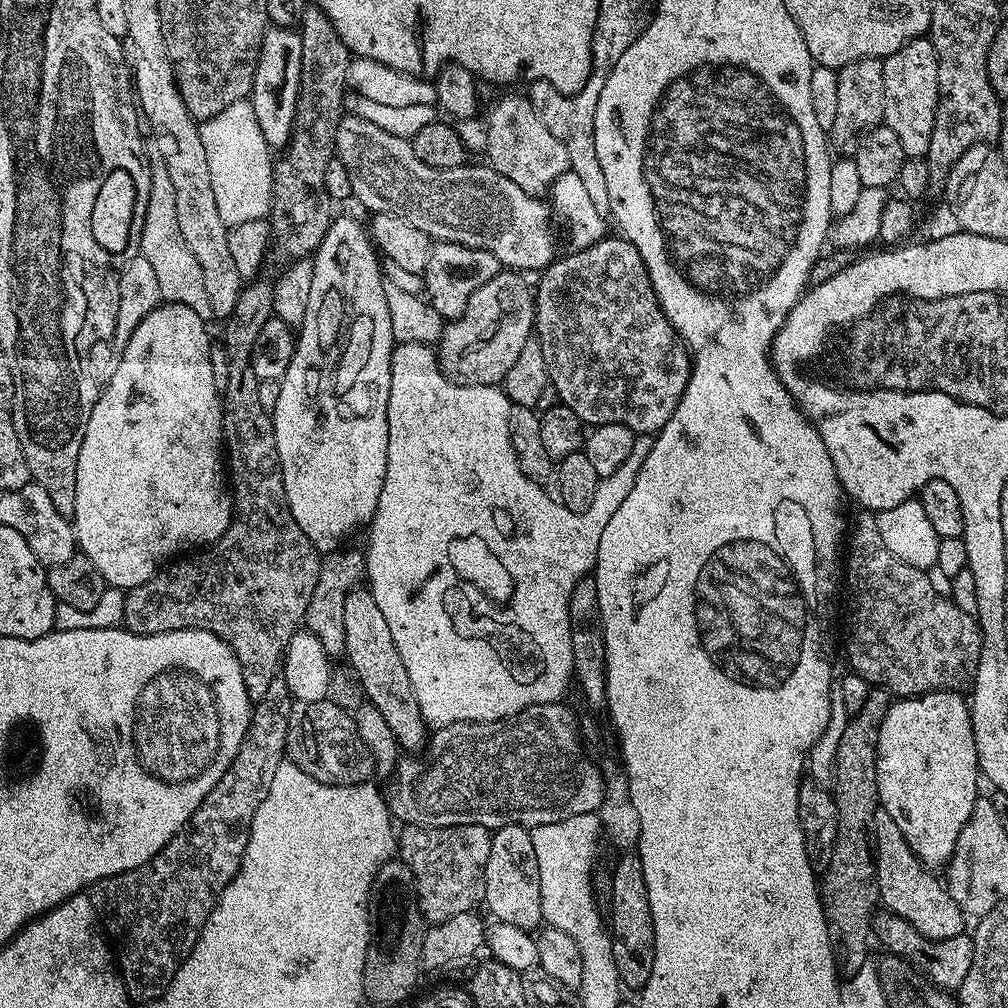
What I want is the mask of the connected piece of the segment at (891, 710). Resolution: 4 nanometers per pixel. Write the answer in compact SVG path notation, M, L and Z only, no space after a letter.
M929 694L897 699L889 706L878 734L876 785L879 807L894 818L910 850L929 870L936 870L939 864L941 867L951 860L958 834L962 826L966 826L978 799L976 776L978 780L980 763L974 742L970 704L962 697L960 694Z

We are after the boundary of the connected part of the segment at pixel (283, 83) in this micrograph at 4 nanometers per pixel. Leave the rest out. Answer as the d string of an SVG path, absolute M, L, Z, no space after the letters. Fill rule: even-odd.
M270 26L264 35L264 41L258 54L252 83L252 109L256 119L256 130L264 135L265 145L269 149L283 150L288 147L296 107L300 97L300 79L302 78L302 38L294 28Z

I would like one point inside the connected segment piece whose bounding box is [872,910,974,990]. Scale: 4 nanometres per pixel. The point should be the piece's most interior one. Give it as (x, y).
(946, 962)

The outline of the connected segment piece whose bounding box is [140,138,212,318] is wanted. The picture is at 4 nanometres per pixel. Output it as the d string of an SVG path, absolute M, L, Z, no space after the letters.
M148 138L145 139L144 145L150 162L152 181L150 202L146 206L146 222L142 228L140 255L146 258L146 262L150 262L154 275L158 277L161 301L190 306L194 314L211 317L210 298L206 298L206 285L202 282L202 266L198 266L198 258L190 254L190 246L182 242L182 230L178 230L178 214L174 211L174 182L170 182L166 161L158 150L158 142Z

